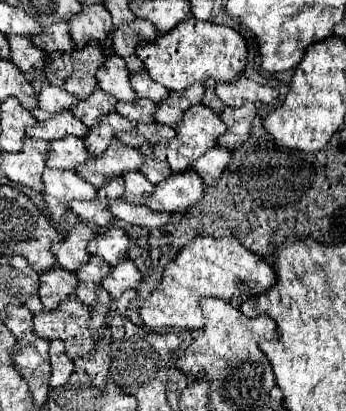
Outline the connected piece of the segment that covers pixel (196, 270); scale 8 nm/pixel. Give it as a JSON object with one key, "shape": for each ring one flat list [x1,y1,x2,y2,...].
{"shape":[[201,235,183,247,175,259,165,265,159,287,143,301,139,315,143,325,151,329,159,327,181,327,181,329,199,329,203,325,199,297,217,297,217,299,243,299,267,291,275,283,273,269,259,255,245,249,233,237,209,237]]}

